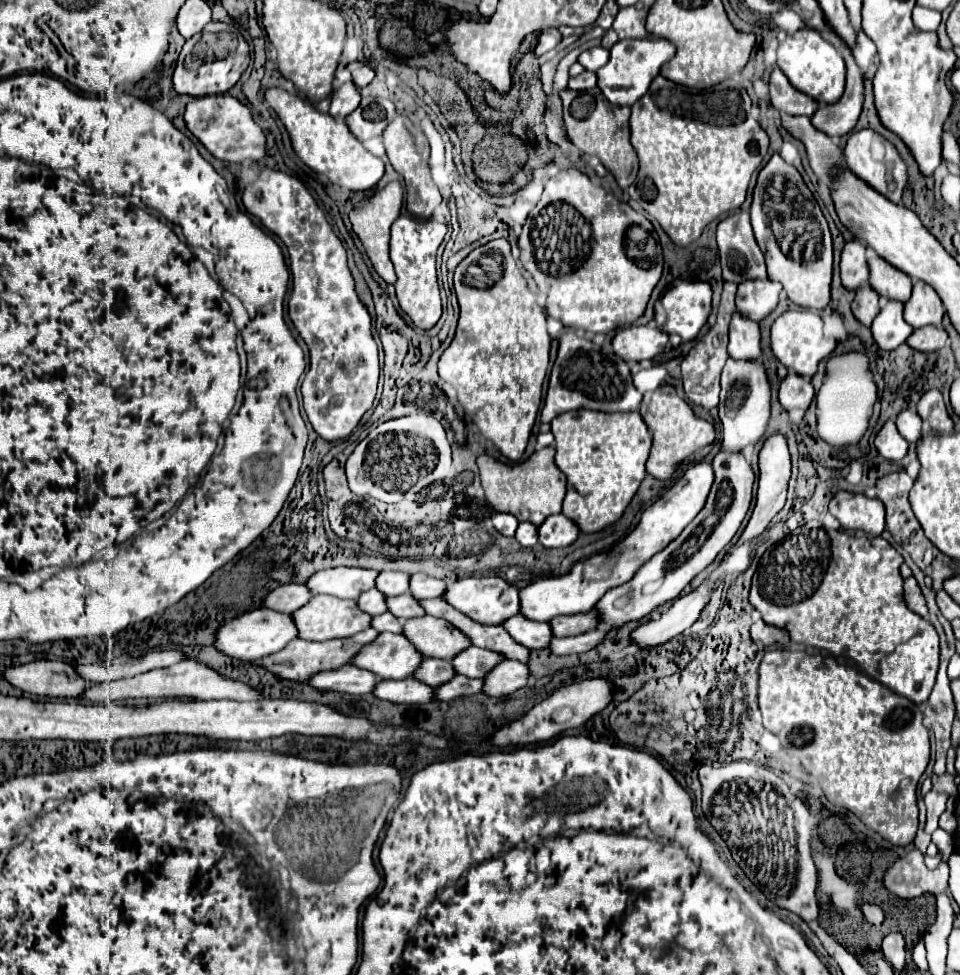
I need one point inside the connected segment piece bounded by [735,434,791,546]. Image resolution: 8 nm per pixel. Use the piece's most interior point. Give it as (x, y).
(774, 465)

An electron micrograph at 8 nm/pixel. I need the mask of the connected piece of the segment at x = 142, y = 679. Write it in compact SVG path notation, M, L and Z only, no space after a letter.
M183 660L175 666L169 668L159 668L151 670L147 674L139 674L133 678L125 680L113 680L107 684L95 684L91 686L81 698L91 700L91 702L117 702L125 698L191 698L191 700L239 700L239 702L251 702L251 700L261 700L263 690L253 688L241 680L225 678L217 670L209 668L207 664L199 660Z

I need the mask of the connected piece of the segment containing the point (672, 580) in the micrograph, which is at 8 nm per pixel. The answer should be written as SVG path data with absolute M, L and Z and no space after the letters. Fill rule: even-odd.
M719 452L711 464L715 472L715 482L711 486L711 492L707 496L703 510L697 514L697 518L689 526L685 526L685 530L667 548L663 548L649 562L645 562L645 566L637 570L631 582L625 582L609 590L609 594L605 594L601 602L597 602L601 622L609 622L617 628L617 626L623 626L625 622L639 620L651 614L655 608L659 608L665 602L675 600L681 594L681 590L703 568L707 568L717 558L717 554L731 542L731 538L737 534L751 504L751 488L753 488L755 474L751 466L745 462L743 454ZM623 596L629 596L629 602L621 606L619 598Z

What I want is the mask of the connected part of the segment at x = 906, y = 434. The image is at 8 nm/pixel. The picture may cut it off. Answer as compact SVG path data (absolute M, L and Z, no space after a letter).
M903 410L899 416L897 416L897 430L899 434L909 442L909 444L919 444L921 438L923 438L923 422L921 418L911 412L911 410Z

